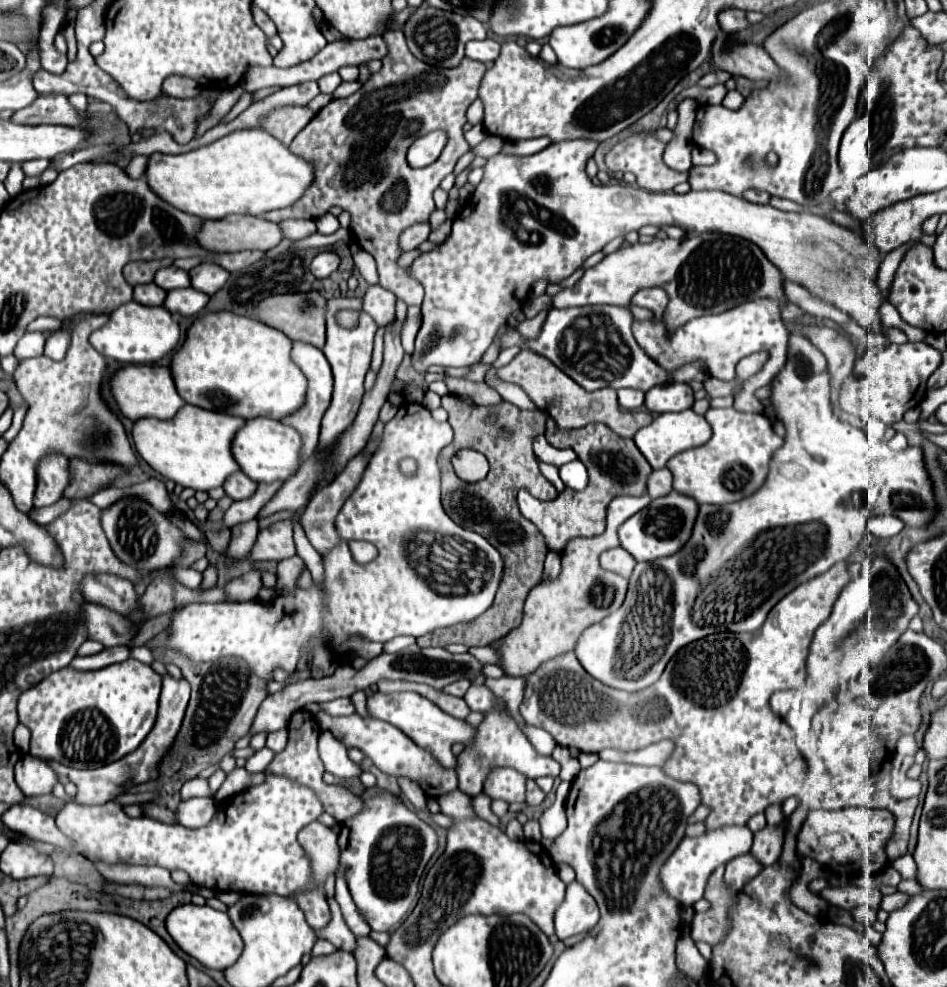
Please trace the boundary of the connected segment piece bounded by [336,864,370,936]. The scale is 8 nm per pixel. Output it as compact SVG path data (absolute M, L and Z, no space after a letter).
M340 864L336 868L336 900L340 904L344 922L354 932L354 936L368 936L370 934L370 924L366 922L366 918L356 908L356 904L354 904L354 900L350 896L350 890L348 890L344 874L346 874L346 866Z

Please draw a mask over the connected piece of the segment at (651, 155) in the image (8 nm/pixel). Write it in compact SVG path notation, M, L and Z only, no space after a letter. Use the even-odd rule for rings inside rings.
M638 132L622 142L618 142L608 154L606 154L606 166L610 172L632 172L636 176L636 184L650 192L666 192L672 190L676 184L686 182L688 174L680 174L670 170L664 160L664 142L660 142L652 132Z

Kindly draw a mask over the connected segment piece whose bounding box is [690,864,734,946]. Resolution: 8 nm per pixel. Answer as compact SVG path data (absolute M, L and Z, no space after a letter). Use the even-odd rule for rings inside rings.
M724 864L718 866L706 882L704 898L710 902L710 908L702 914L694 914L690 924L692 940L704 940L710 946L718 944L722 940L722 934L726 934L728 910L734 904L734 896L720 896L722 874L724 874Z

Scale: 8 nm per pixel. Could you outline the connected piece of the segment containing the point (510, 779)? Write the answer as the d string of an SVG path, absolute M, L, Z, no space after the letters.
M492 768L484 782L484 794L488 794L492 800L504 800L508 804L524 802L526 780L528 776L514 768Z

